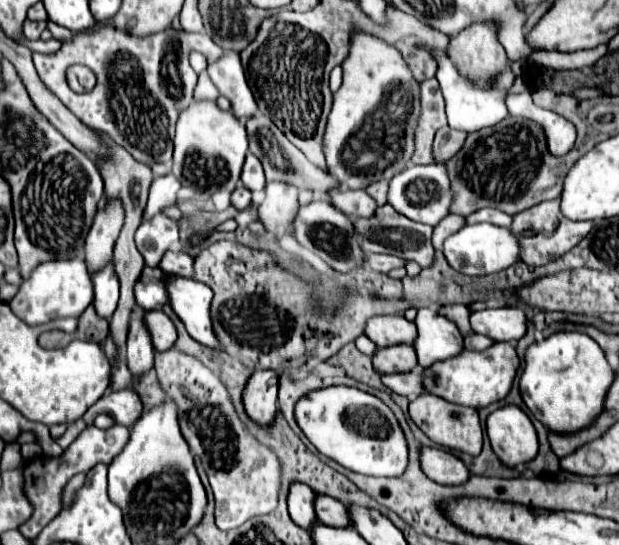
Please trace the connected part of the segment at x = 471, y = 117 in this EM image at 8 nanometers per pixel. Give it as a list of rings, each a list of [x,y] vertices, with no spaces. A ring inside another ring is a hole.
[[[431,51],[431,55],[437,61],[437,81],[441,85],[443,97],[445,97],[447,119],[449,119],[449,127],[451,129],[459,129],[459,131],[469,133],[469,131],[481,131],[483,127],[493,127],[495,123],[501,123],[507,117],[507,105],[505,105],[505,97],[507,95],[531,91],[527,77],[515,79],[511,89],[505,89],[505,91],[497,91],[497,89],[495,91],[481,91],[481,89],[473,87],[467,79],[463,79],[459,75],[455,65],[449,61],[447,55],[443,55],[443,51]]]

